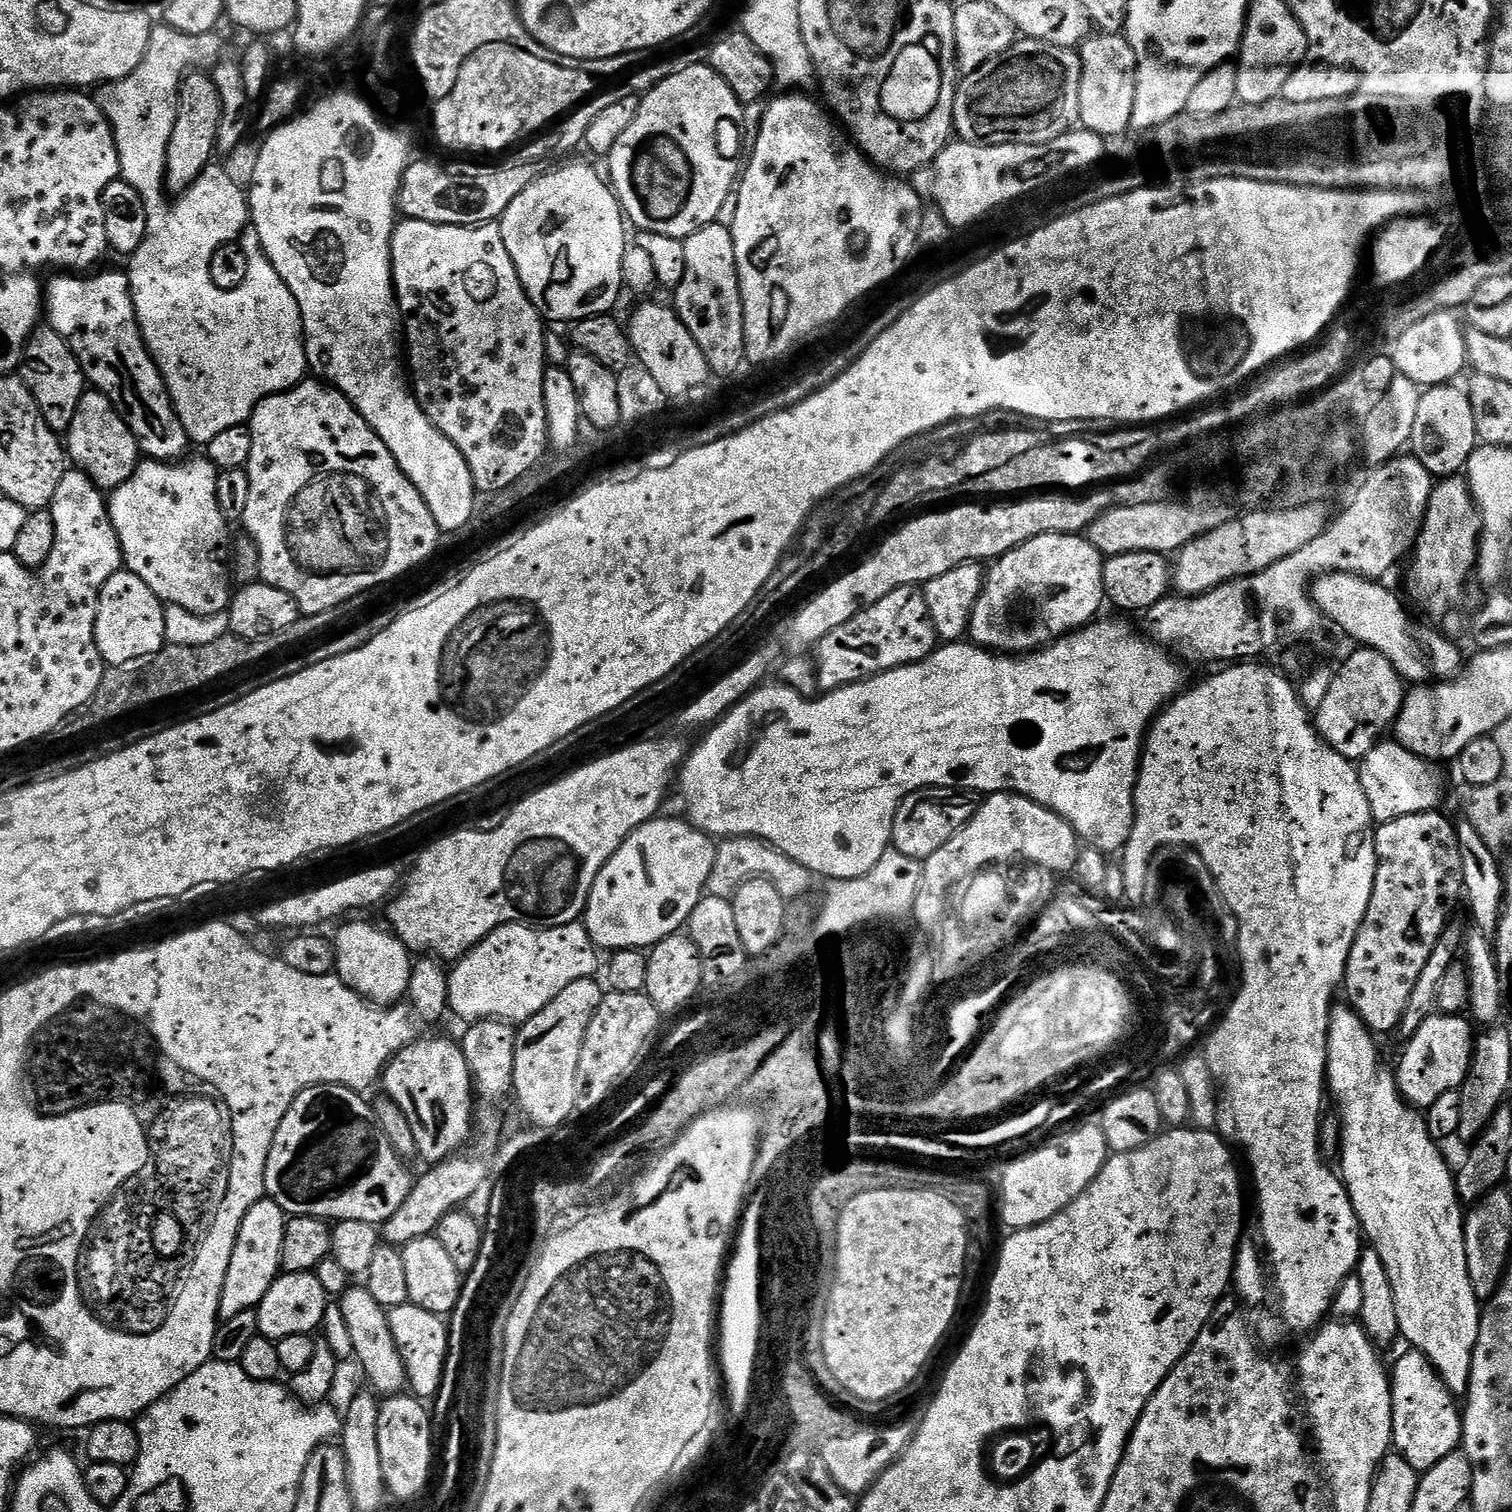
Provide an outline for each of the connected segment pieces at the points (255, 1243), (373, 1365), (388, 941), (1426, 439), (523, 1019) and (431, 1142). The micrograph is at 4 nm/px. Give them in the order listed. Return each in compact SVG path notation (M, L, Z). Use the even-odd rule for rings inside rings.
M259 1200L254 1202L254 1206L250 1206L250 1210L246 1210L246 1218L242 1218L242 1226L238 1230L238 1242L234 1242L230 1270L226 1270L226 1286L222 1286L221 1321L234 1318L234 1314L259 1308L262 1298L266 1298L266 1290L270 1290L270 1286L282 1272L280 1259L285 1223L285 1212L273 1200Z
M365 1286L347 1287L339 1297L338 1303L342 1310L342 1319L350 1329L350 1342L354 1342L352 1355L355 1363L360 1363L360 1368L368 1379L367 1387L380 1398L401 1395L408 1388L408 1375L406 1366L398 1354L394 1336L390 1334L385 1308L374 1300L370 1290Z
M356 918L353 924L341 923L334 935L336 945L336 971L345 986L354 990L365 1000L371 1000L377 1006L396 1006L408 995L413 968L413 957L408 947L391 931L383 927L375 928L372 924Z
M1451 383L1424 388L1418 402L1418 414L1414 418L1410 452L1434 478L1452 478L1463 473L1468 467L1468 459L1478 447L1470 398L1463 387L1456 387Z
M577 922L567 924L566 926L554 926L553 928L533 928L530 924L504 924L498 930L494 930L485 938L481 944L476 945L471 952L460 957L455 961L453 970L451 969L448 984L448 1007L451 1015L461 1016L464 1022L475 1022L478 1020L502 1020L506 1024L519 1026L526 1023L530 1018L534 1018L534 1014L538 1014L538 1010L542 1010L546 1006L550 1006L550 1002L554 1002L554 998L558 998L558 994L562 994L562 990L566 990L566 986L570 986L570 982L578 982L579 980L591 980L597 974L596 971L601 971L602 956L595 944L592 943L590 934L584 929L583 923Z
M418 1038L411 1044L407 1044L402 1051L396 1056L393 1056L388 1062L388 1067L382 1073L382 1085L384 1084L383 1095L397 1104L402 1110L402 1114L406 1114L406 1122L410 1122L410 1130L414 1130L414 1142L418 1142L418 1150L420 1151L419 1159L427 1162L439 1162L447 1160L449 1156L455 1156L465 1147L464 1143L469 1143L470 1137L474 1132L474 1085L472 1083L472 1075L468 1069L468 1063L464 1057L464 1052L461 1050L459 1043L452 1040L423 1040Z

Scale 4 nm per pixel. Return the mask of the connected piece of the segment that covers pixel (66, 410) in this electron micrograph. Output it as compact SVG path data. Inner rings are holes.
M50 326L37 327L24 348L24 358L18 369L18 375L30 390L34 402L38 402L38 410L57 434L67 433L70 422L74 418L74 410L86 391L84 371L70 346Z

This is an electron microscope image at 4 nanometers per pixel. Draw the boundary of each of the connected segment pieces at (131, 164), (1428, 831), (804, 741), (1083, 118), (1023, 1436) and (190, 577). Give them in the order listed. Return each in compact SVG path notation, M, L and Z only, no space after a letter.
M164 22L157 23L148 39L148 53L144 55L144 60L140 65L125 80L117 80L115 84L106 84L102 88L102 92L104 92L102 107L111 123L112 133L116 135L121 179L124 179L128 185L133 186L134 190L138 191L139 196L142 198L142 204L146 209L146 237L143 238L141 246L138 246L138 250L132 253L130 257L132 265L126 268L128 285L132 291L132 301L138 318L138 326L144 344L148 348L148 353L154 358L154 362L164 379L164 384L168 388L172 404L176 408L176 417L182 422L189 441L193 445L200 444L200 446L207 446L210 438L222 434L222 430L230 430L230 426L247 425L252 419L252 411L256 409L258 402L262 402L267 396L276 396L280 392L287 392L289 388L295 388L297 384L305 379L306 373L309 371L308 355L304 349L304 323L302 322L302 314L298 310L298 302L294 298L294 294L290 294L286 282L282 282L278 270L274 270L270 258L262 250L259 242L253 243L252 248L250 248L250 254L246 258L246 282L242 282L242 286L238 286L238 290L230 290L229 292L219 290L210 276L210 259L214 258L214 251L220 249L223 245L235 243L238 238L236 236L244 228L247 229L249 225L250 213L247 193L243 190L243 187L240 188L234 183L231 176L224 169L218 167L218 164L205 167L203 174L185 192L175 197L173 203L168 200L170 198L167 196L164 187L165 156L172 127L176 121L176 99L180 93L180 81L188 75L190 70L211 69L221 59L222 53L220 51L223 50L224 44L216 35L215 31L210 31L204 36L197 36L187 32L180 32L177 28L169 28L167 23Z
M1443 811L1423 812L1422 814L1406 814L1402 818L1394 818L1390 822L1379 825L1376 833L1376 877L1374 878L1374 890L1370 894L1370 904L1366 914L1362 918L1362 924L1354 938L1354 944L1350 946L1350 954L1344 971L1344 983L1342 992L1345 992L1347 1003L1362 1018L1368 1031L1373 1034L1380 1032L1395 1033L1402 1022L1402 1014L1406 1010L1406 1002L1410 1002L1410 993L1414 990L1414 982L1418 982L1418 974L1422 974L1422 966L1430 962L1430 954L1434 950L1434 942L1442 934L1446 921L1449 919L1448 907L1462 896L1464 883L1462 882L1462 854L1458 854L1458 838L1456 837L1456 824L1448 821L1443 816Z
M1097 619L1055 640L1047 648L1027 653L1023 658L989 652L971 642L948 642L937 647L925 660L906 664L902 668L892 668L889 672L881 672L879 676L859 680L857 684L836 688L833 692L821 695L821 700L805 698L780 682L761 686L755 692L748 693L723 718L711 725L705 731L708 733L704 741L693 752L691 749L687 753L678 773L680 796L688 807L686 819L698 831L713 838L752 836L756 840L765 840L782 854L794 858L794 862L806 866L813 877L825 876L825 881L831 882L862 878L874 870L874 866L878 866L878 858L889 851L898 806L912 792L921 792L923 788L955 788L969 794L1012 792L1054 810L1054 814L1070 822L1076 835L1087 847L1103 854L1119 853L1127 844L1134 826L1136 774L1140 771L1140 754L1148 729L1166 705L1180 695L1185 684L1184 672L1179 668L1181 665L1167 651L1153 644L1139 631L1136 633L1126 621L1104 619Z
M1093 34L1079 45L1082 78L1078 86L1078 124L1083 131L1119 138L1132 128L1136 93L1136 55L1123 34Z
M1024 1420L1024 1424L1012 1424L1012 1428L995 1428L988 1432L984 1440L980 1440L980 1472L984 1472L984 1480L992 1484L992 1488L1010 1490L1020 1488L1020 1484L1028 1484L1040 1468L1048 1465L1048 1460L1057 1460L1056 1452L1060 1448L1060 1432L1048 1424L1048 1420Z
M200 454L193 460L179 462L141 459L134 474L122 486L111 489L107 497L110 522L118 534L120 549L124 555L123 567L138 574L150 590L165 605L182 606L199 616L227 612L234 595L233 573L230 571L230 523L219 510L215 493L218 470L208 461L207 455Z

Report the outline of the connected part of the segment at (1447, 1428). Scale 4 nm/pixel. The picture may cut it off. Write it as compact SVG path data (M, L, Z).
M1407 1350L1396 1360L1396 1365L1391 1365L1390 1379L1392 1381L1392 1443L1395 1451L1414 1470L1423 1474L1430 1470L1430 1466L1435 1466L1437 1462L1442 1462L1446 1454L1457 1451L1461 1447L1464 1435L1464 1422L1461 1409L1458 1407L1457 1397L1452 1395L1452 1391L1442 1382L1442 1378L1436 1373L1436 1368L1421 1352Z

